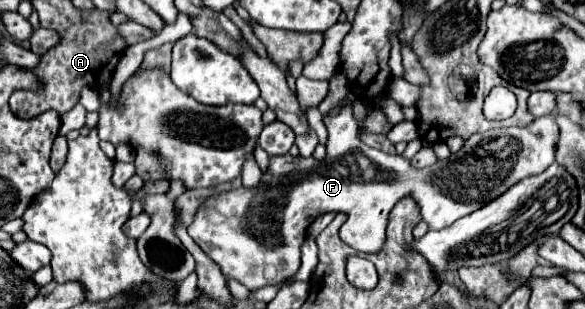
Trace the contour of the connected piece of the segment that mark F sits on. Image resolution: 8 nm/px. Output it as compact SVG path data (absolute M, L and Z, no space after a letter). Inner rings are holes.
M351 106L343 108L341 114L323 118L329 130L329 152L323 160L315 158L293 158L291 154L269 158L269 168L263 172L259 186L245 188L239 186L235 190L227 190L221 194L209 196L203 206L197 208L191 226L187 226L189 236L199 244L203 252L207 252L223 270L225 276L239 280L249 290L263 288L267 284L277 284L289 276L293 276L301 266L301 246L307 238L307 230L311 222L315 222L321 214L327 212L345 212L348 218L339 230L339 236L347 245L364 253L375 254L383 248L387 234L387 220L391 208L403 198L413 196L421 208L421 216L431 230L441 230L455 220L463 218L495 200L507 188L511 188L521 178L539 174L555 162L555 142L559 142L559 126L555 122L555 114L547 114L535 118L531 126L525 128L495 128L483 134L473 134L459 154L451 154L449 160L435 162L429 168L415 170L409 160L399 154L385 154L381 150L369 148L357 136L355 118Z

